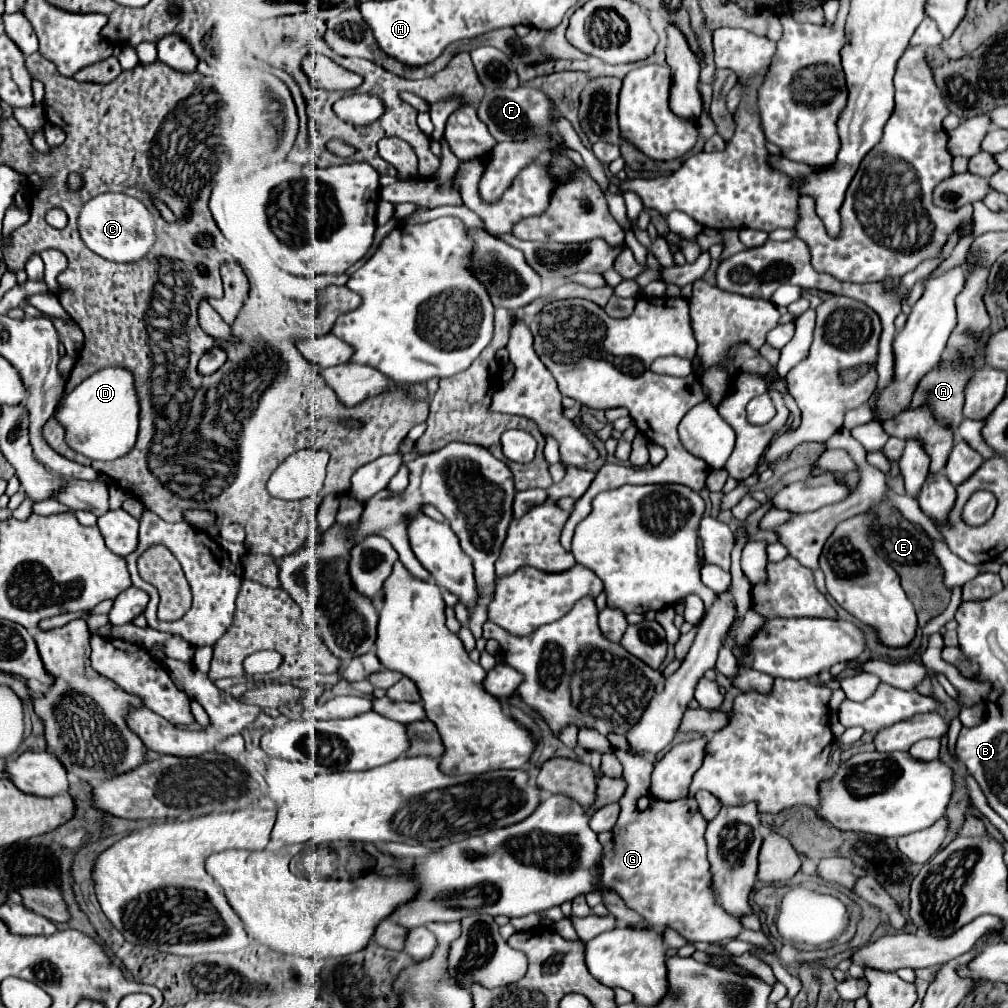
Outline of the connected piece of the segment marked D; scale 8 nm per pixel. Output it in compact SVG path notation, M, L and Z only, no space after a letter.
M120 366L94 372L70 394L62 392L54 410L54 418L66 430L66 444L92 460L116 460L126 456L136 444L138 414L140 404L134 376L128 368Z

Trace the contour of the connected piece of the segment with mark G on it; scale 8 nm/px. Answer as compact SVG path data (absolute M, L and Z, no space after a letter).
M614 748L614 754L624 768L628 790L620 800L622 812L612 830L614 848L602 858L604 886L618 892L624 902L654 928L670 926L690 942L736 938L742 932L740 920L716 904L704 838L708 820L698 812L696 800L652 800L646 810L638 810L636 800L650 794L650 774L654 770L652 754L632 756L620 748Z

